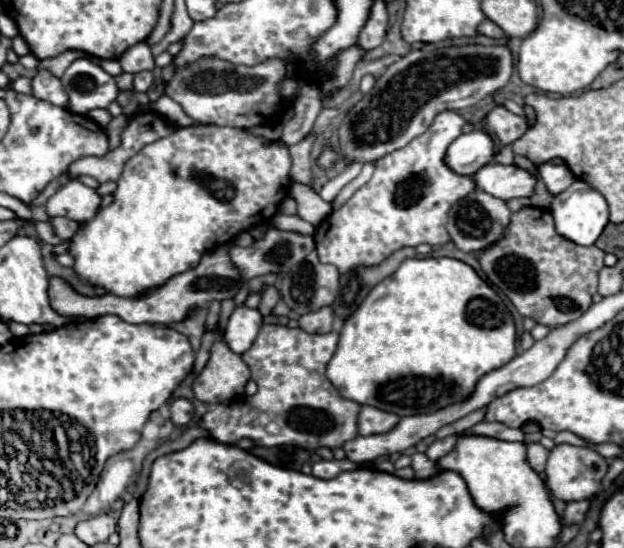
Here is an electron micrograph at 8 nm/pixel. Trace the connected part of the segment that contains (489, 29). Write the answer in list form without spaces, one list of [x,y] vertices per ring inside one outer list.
[[[484,19],[478,25],[478,35],[486,35],[486,37],[492,37],[492,39],[502,39],[504,37],[504,31],[496,23],[492,23],[490,19]]]

